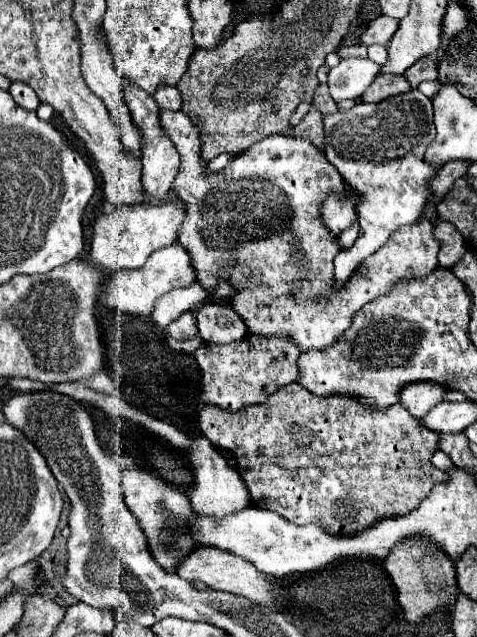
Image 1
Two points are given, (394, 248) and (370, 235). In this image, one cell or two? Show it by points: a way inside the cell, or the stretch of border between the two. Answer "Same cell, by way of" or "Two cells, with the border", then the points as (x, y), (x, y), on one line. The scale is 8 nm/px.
Two cells, with the border (362, 262), (375, 251), (382, 249), (383, 245), (387, 243), (390, 236), (397, 229), (409, 225)

